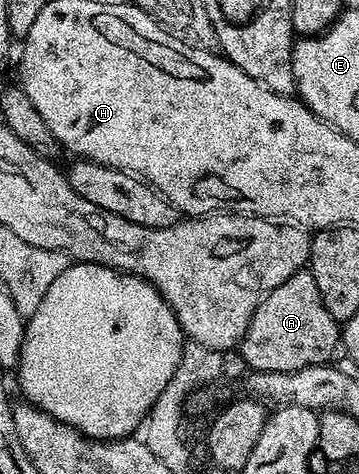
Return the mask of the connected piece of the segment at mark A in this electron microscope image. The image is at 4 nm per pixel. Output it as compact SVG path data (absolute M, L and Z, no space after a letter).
M310 269L298 271L289 277L289 281L285 281L281 285L277 285L277 289L273 289L273 293L266 295L261 301L261 305L257 305L257 313L253 313L253 321L249 321L249 329L245 333L243 342L239 344L238 354L243 354L243 359L248 363L251 371L268 371L269 373L285 373L292 371L301 371L306 367L321 367L332 362L331 359L335 355L335 350L341 347L341 327L340 324L329 313L329 309L325 309L325 301L321 301L321 289L317 289L317 281L313 277Z

